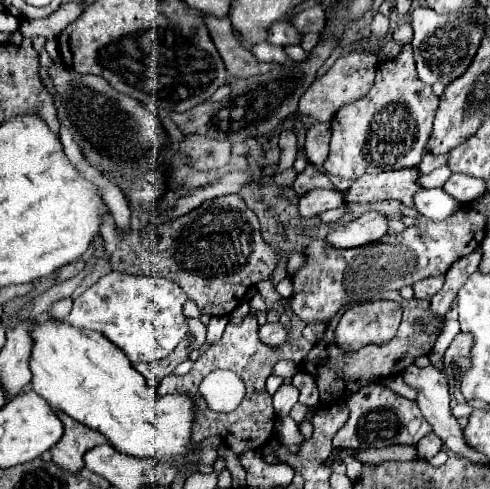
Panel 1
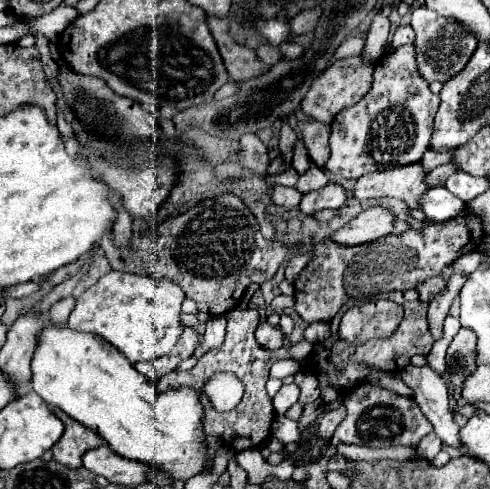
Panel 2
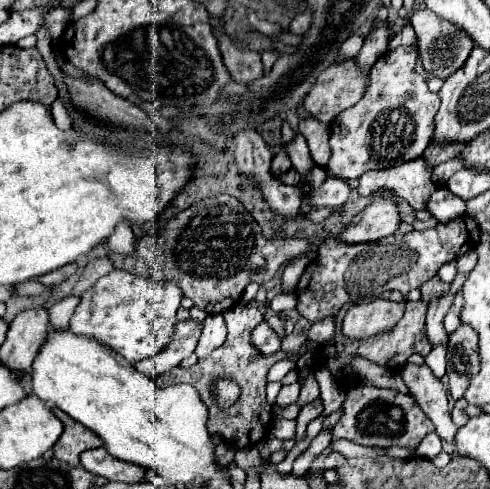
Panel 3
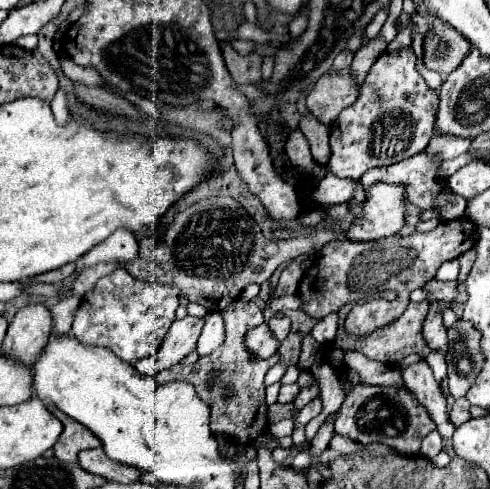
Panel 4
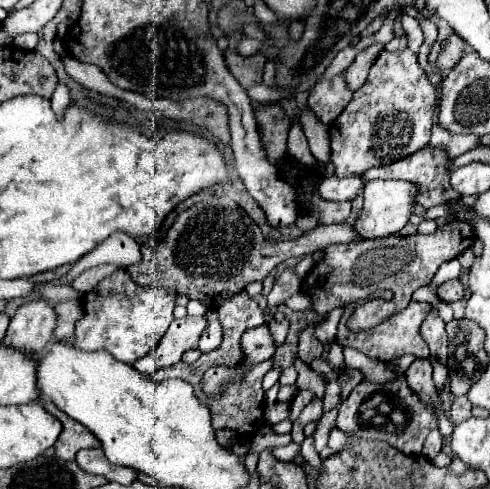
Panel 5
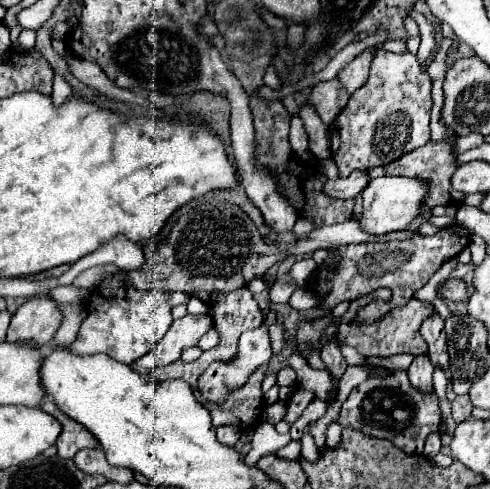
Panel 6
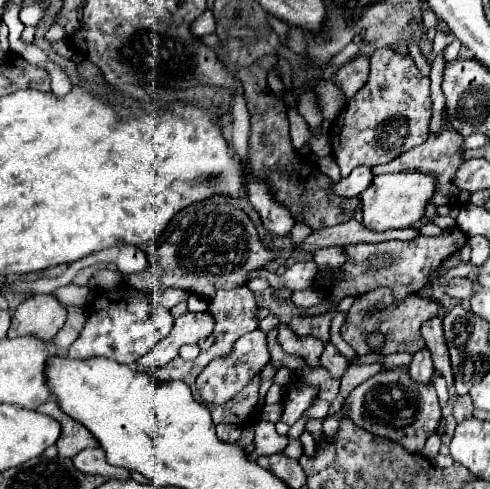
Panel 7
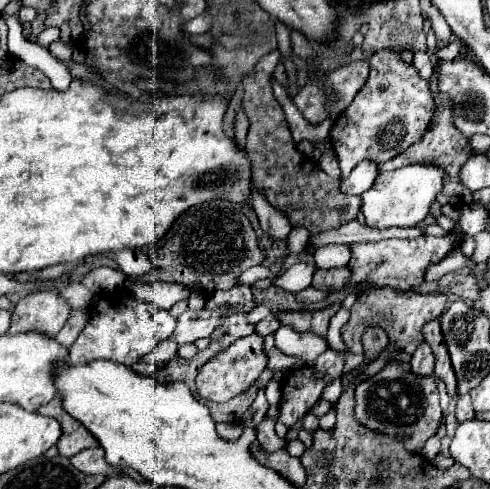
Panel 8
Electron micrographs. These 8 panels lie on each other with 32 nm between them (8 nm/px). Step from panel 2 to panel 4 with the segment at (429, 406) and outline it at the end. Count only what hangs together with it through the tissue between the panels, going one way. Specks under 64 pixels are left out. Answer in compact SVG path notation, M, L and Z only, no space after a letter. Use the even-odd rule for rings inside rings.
M426 362L410 364L402 370L402 380L406 388L416 396L416 400L426 408L430 418L436 424L436 430L442 438L450 440L456 426L450 422L448 408L446 408L446 396L442 392L442 386L434 380L432 370Z

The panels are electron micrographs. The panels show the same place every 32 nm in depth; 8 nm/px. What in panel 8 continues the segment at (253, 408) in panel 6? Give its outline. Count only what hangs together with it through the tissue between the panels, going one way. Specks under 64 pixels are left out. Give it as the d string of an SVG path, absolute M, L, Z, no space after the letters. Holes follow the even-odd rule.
M254 382L248 390L244 390L240 396L236 396L230 402L224 402L224 404L206 402L206 406L210 408L214 422L240 422L244 418L246 410L256 400L256 392L258 392L258 382Z

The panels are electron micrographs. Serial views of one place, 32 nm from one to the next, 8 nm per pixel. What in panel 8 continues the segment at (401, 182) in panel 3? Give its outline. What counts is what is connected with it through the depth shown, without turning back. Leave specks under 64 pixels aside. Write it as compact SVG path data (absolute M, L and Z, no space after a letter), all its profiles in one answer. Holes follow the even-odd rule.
M440 94L442 104L434 114L434 128L428 128L422 142L414 144L412 148L404 150L402 154L398 154L396 158L384 162L378 166L378 172L386 172L386 170L396 170L396 168L404 168L408 164L440 164L440 168L444 168L444 192L440 192L440 196L436 198L436 202L440 204L458 204L458 206L466 206L472 204L472 192L468 188L464 188L458 182L458 172L460 166L470 158L472 148L468 146L468 138L454 128L454 120L452 120L452 104L448 102L446 94Z

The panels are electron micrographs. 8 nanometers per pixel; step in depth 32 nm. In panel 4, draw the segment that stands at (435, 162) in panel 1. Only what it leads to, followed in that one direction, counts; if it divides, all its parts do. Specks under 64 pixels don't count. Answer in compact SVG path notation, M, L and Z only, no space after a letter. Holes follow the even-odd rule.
M436 136L430 140L426 154L430 156L440 156L440 160L448 160L454 158L458 154L464 154L470 148L472 140L466 138L454 138L454 136Z

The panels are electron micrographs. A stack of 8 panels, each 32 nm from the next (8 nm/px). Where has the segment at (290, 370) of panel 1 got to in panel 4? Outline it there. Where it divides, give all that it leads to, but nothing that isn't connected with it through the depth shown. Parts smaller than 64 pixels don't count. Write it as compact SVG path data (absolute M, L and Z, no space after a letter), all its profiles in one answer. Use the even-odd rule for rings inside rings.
M278 362L277 364L275 364L273 368L271 368L265 376L265 387L268 387L276 382L279 382L283 377L284 373L286 372L286 370L287 366L282 362Z

